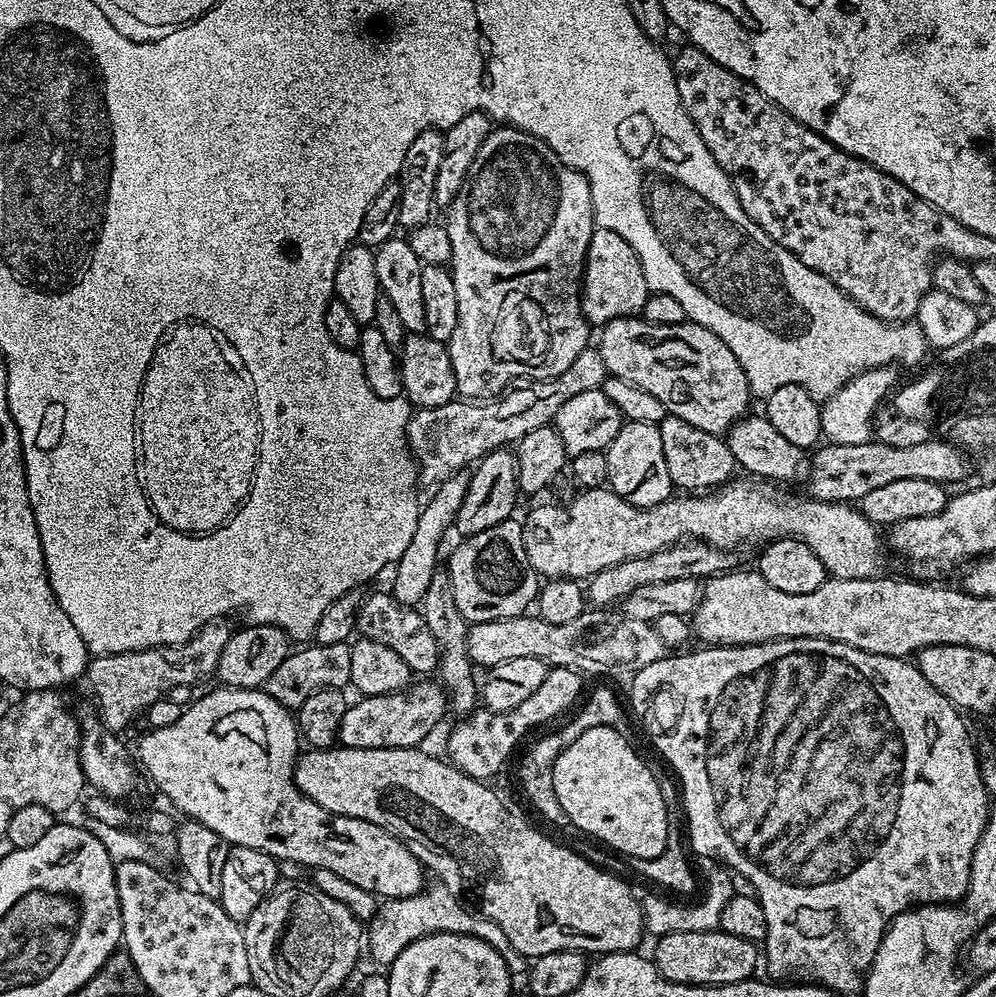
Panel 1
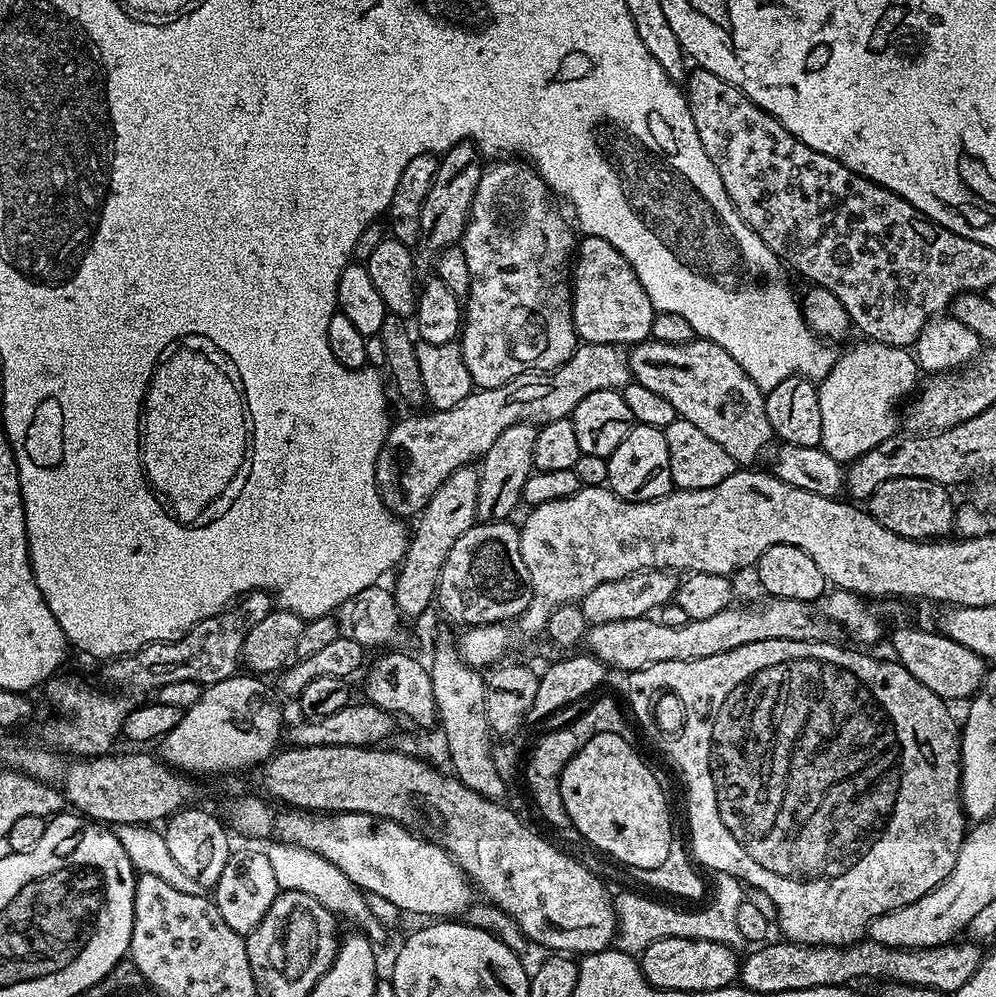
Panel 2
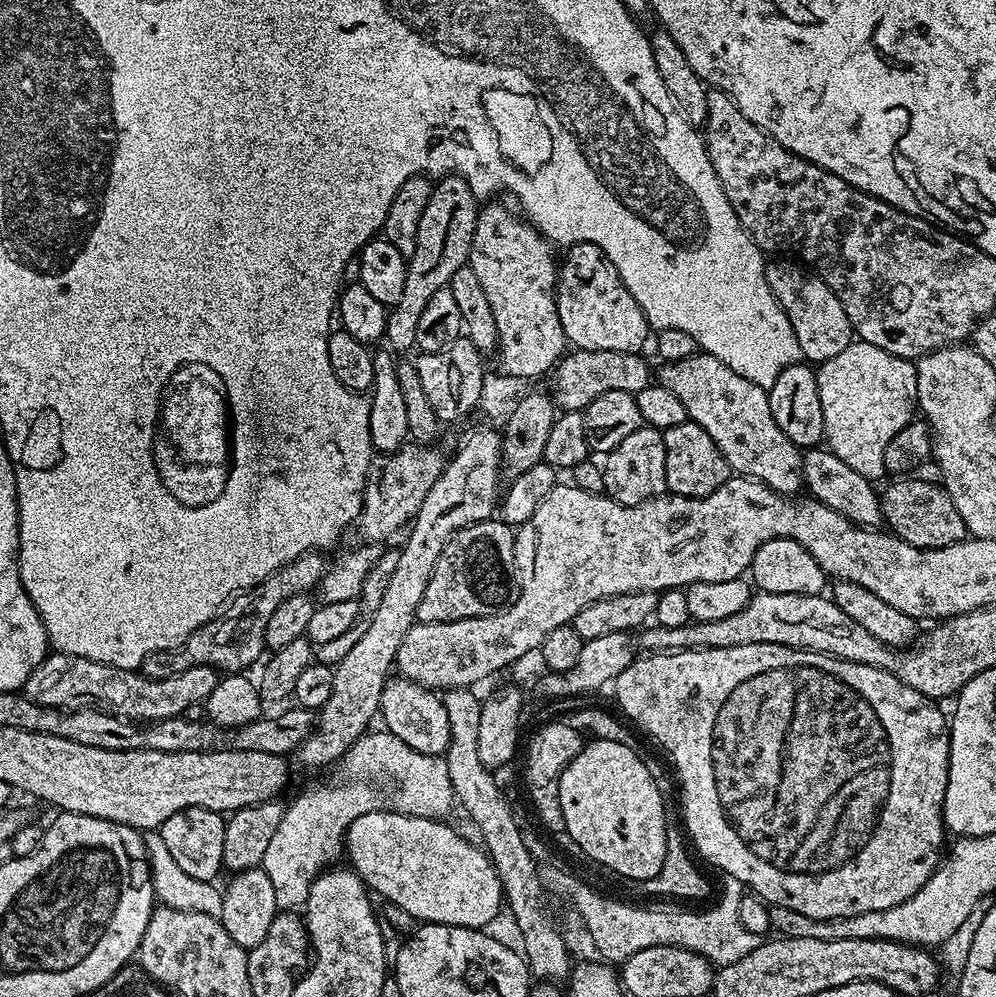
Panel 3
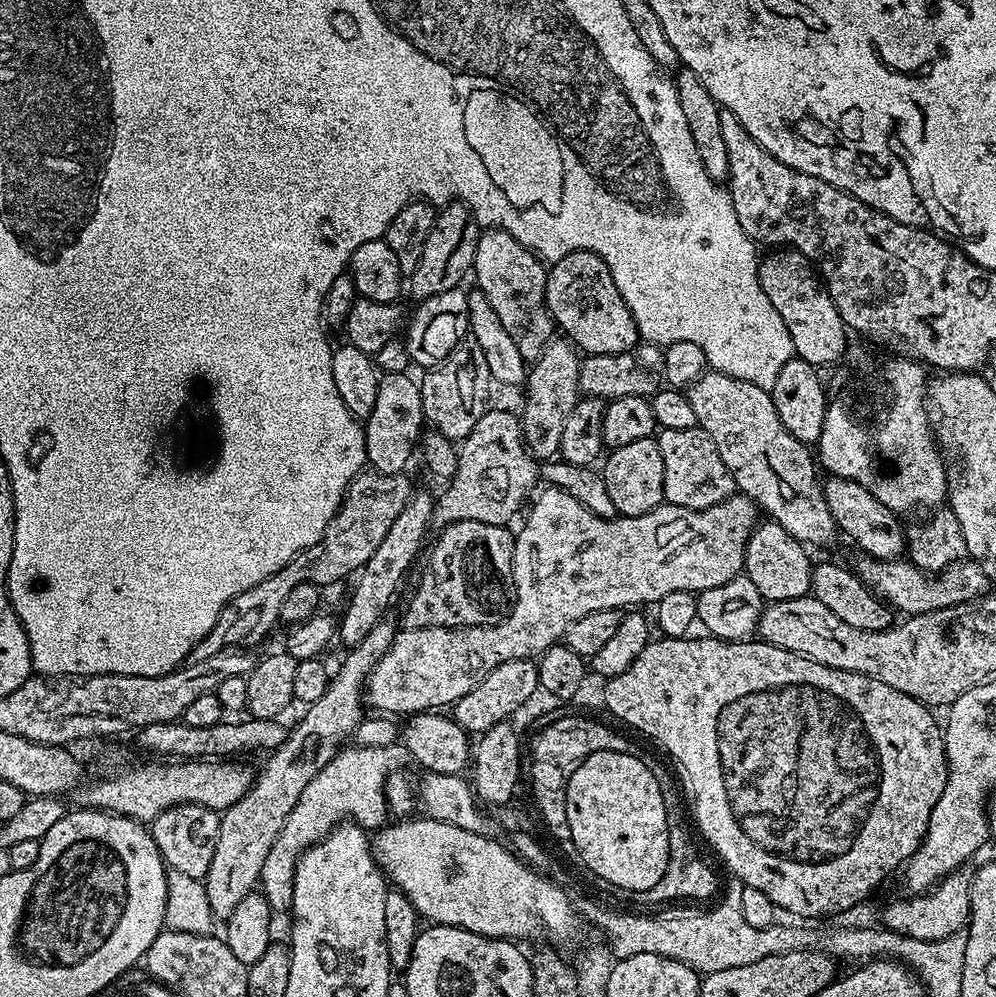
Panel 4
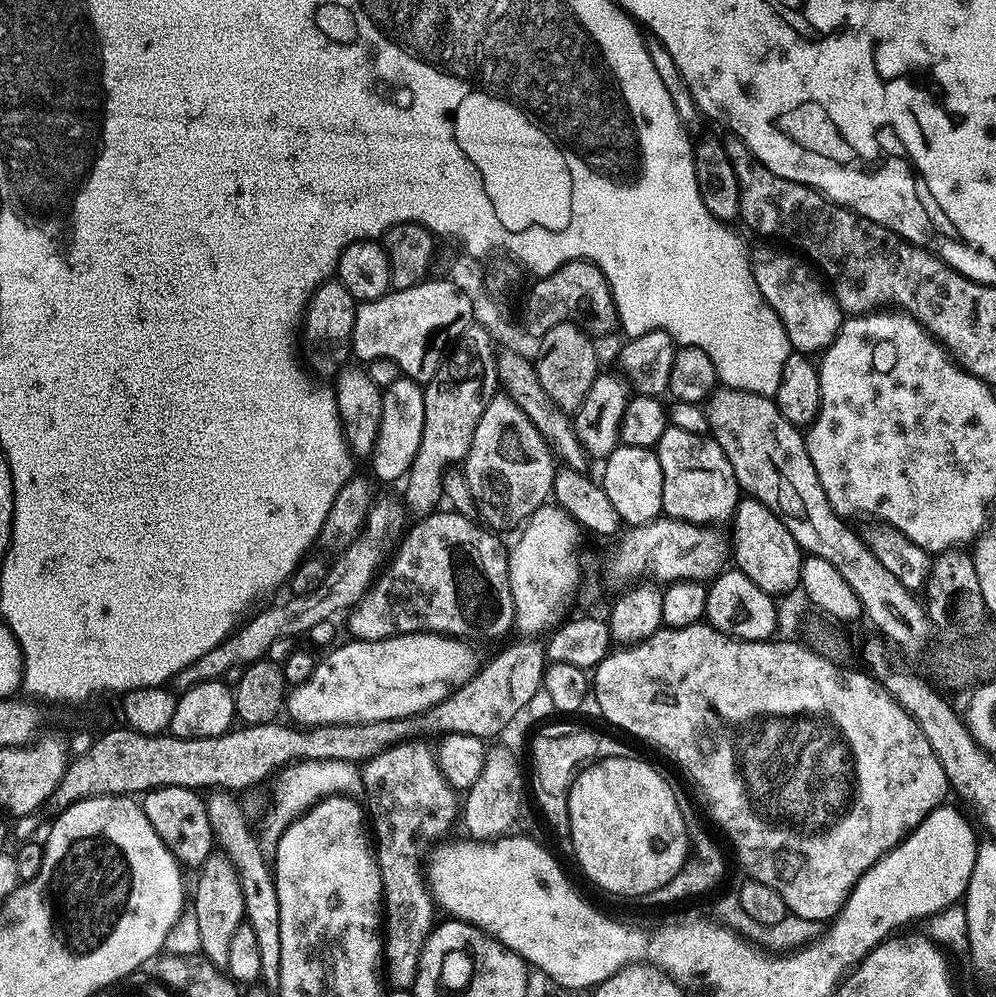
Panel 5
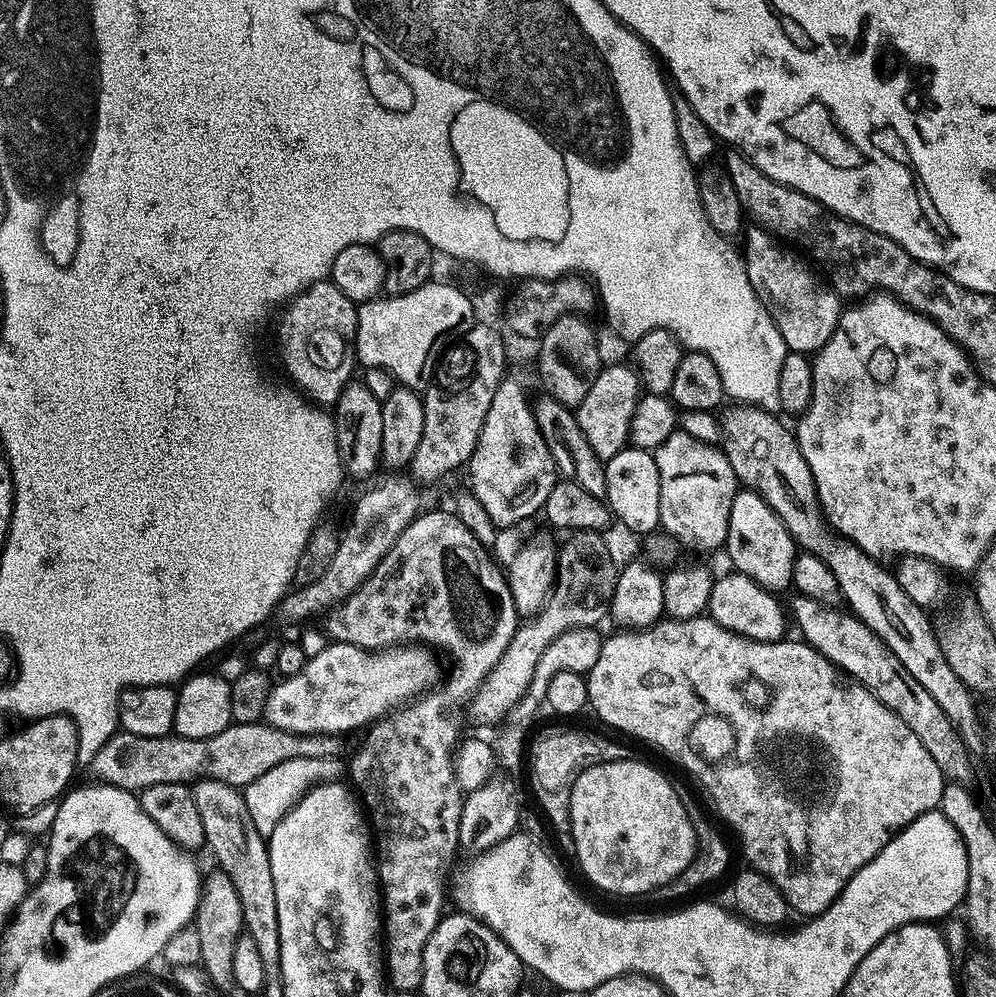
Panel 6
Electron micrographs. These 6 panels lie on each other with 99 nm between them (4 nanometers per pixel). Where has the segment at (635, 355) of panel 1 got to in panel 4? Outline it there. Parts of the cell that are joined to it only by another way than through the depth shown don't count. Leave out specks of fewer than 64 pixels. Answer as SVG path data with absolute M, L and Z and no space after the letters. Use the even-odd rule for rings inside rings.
M708 370L688 385L686 395L697 425L718 446L726 470L730 470L732 481L743 495L749 496L763 511L765 508L775 523L805 545L828 544L838 536L824 497L822 476L816 473L817 461L813 453L812 456L808 453L809 445L795 440L790 430L782 426L769 389Z

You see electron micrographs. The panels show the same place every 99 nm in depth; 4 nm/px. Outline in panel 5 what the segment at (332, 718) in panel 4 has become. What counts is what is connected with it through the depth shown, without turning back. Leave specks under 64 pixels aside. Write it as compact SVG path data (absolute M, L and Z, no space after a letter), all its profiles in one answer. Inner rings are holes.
M223 850L213 851L199 869L196 880L196 901L191 911L197 918L201 938L200 952L221 966L227 965L230 954L230 938L245 919L244 898L239 880L239 870Z

